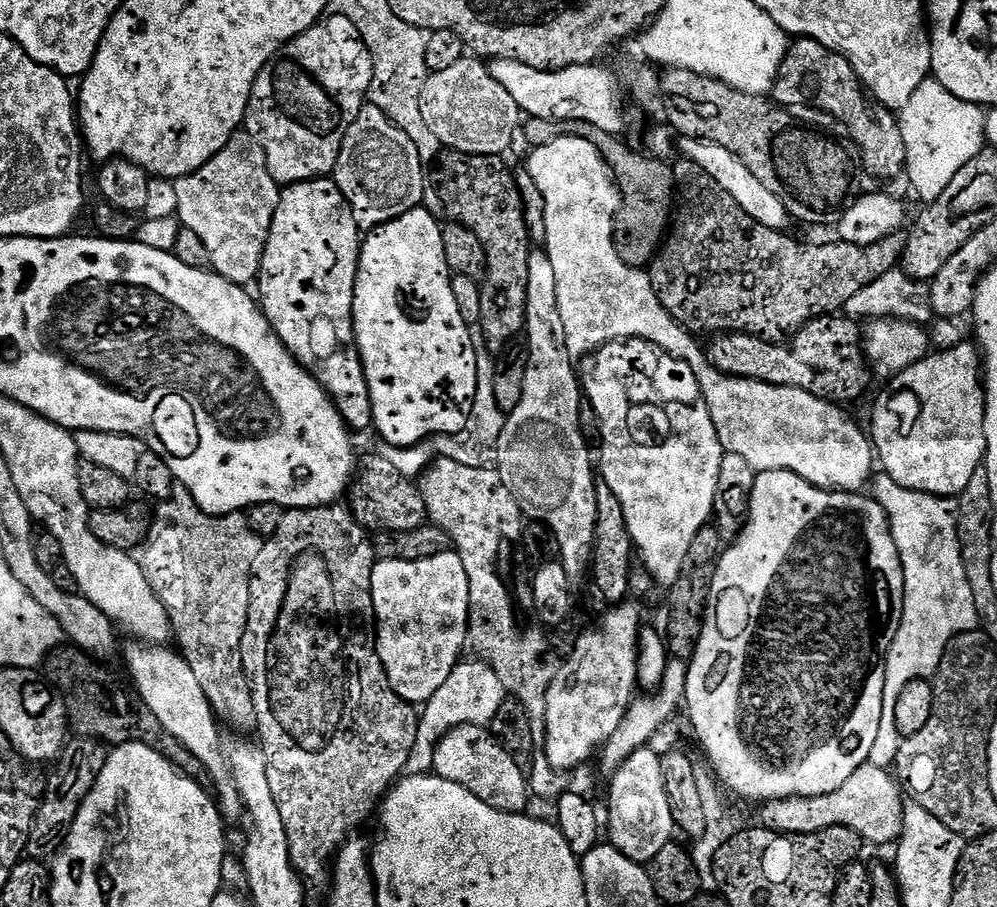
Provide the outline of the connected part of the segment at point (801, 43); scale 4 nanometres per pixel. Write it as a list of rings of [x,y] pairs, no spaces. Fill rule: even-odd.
[[[793,39],[778,70],[771,95],[777,105],[792,110],[797,110],[803,104],[813,104],[814,107],[837,116],[848,127],[853,140],[851,143],[858,149],[859,163],[867,175],[869,172],[880,180],[892,180],[905,171],[907,150],[897,113],[869,99],[859,76],[852,69],[852,63],[840,53],[830,51],[817,40]]]

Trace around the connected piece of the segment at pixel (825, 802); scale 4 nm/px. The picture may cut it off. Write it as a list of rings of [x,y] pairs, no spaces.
[[[866,763],[858,770],[854,770],[854,774],[850,774],[850,778],[846,778],[846,782],[842,782],[842,786],[838,786],[838,790],[834,790],[830,794],[791,796],[785,800],[767,801],[761,807],[764,809],[760,812],[761,821],[759,820],[759,823],[769,832],[790,836],[821,832],[827,828],[849,828],[854,830],[854,834],[860,836],[861,841],[868,843],[869,840],[872,844],[889,844],[889,846],[892,846],[899,841],[904,829],[905,803],[902,799],[900,800],[900,795],[902,796],[902,790],[889,769],[879,768],[873,764]]]

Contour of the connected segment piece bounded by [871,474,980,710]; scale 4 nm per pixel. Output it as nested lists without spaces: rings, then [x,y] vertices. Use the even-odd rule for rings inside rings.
[[[883,474],[875,477],[871,488],[898,546],[904,575],[902,618],[898,634],[884,657],[884,707],[891,710],[906,682],[935,676],[948,643],[958,634],[977,631],[980,615],[962,566],[953,501],[898,486]]]

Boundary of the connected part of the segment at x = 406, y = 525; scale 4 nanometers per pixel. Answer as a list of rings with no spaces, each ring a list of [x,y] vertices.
[[[382,454],[368,456],[365,460],[363,457],[361,472],[349,485],[349,498],[349,512],[365,531],[372,534],[405,533],[420,528],[428,520],[419,485],[411,477],[400,474]]]

